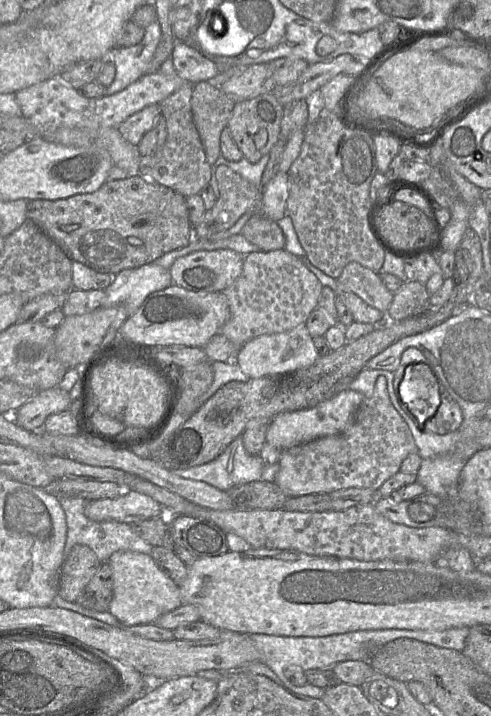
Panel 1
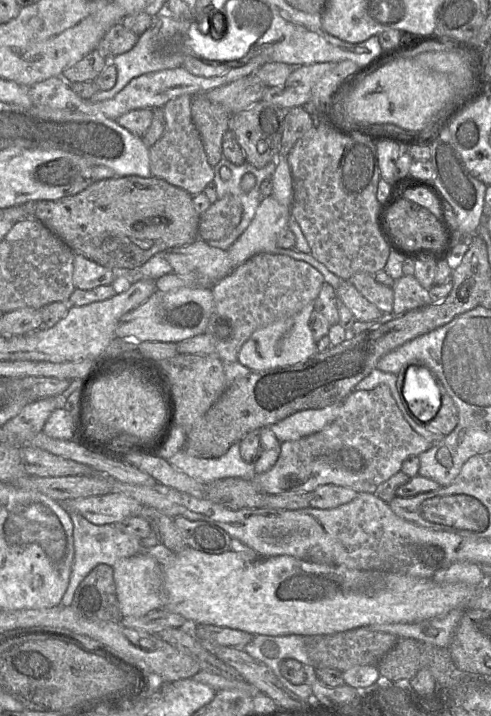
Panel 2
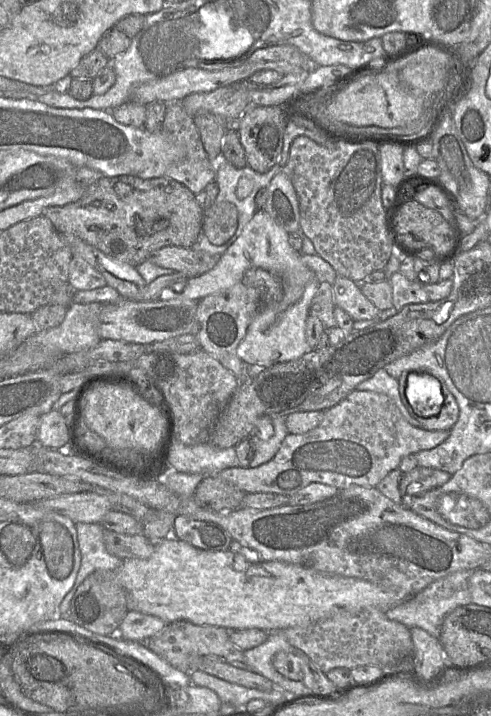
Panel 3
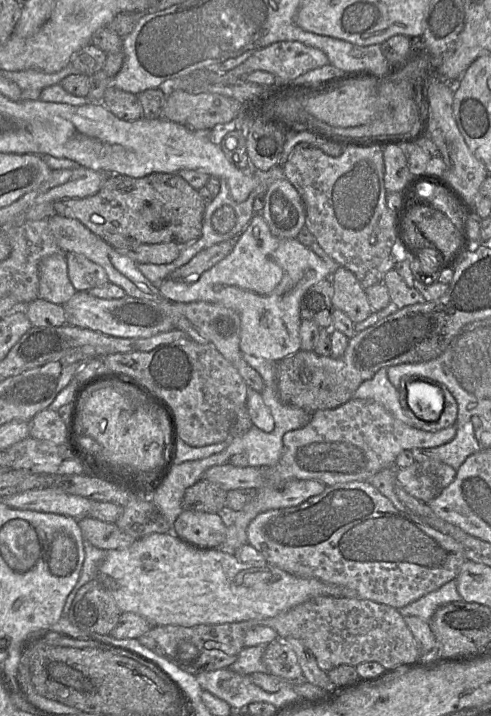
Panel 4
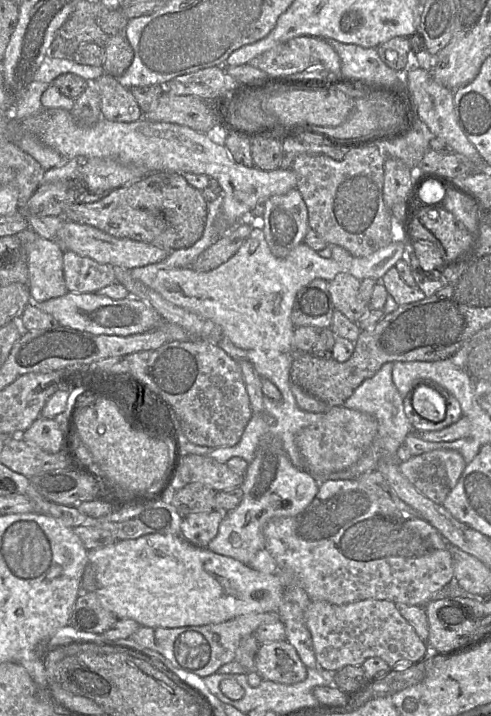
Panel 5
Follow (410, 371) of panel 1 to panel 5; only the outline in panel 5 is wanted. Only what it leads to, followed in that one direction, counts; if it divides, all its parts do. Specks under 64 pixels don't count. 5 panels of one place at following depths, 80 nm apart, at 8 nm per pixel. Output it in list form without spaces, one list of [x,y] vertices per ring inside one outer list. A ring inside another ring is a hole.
[[[420,383],[412,391],[414,410],[431,422],[441,421],[446,414],[446,401],[432,383]]]

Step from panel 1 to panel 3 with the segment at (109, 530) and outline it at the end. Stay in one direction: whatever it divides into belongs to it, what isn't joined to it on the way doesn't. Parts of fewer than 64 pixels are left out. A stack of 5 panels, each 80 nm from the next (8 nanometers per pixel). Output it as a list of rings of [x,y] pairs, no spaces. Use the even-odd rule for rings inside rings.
[[[76,523],[81,565],[73,587],[63,598],[59,610],[62,618],[68,618],[71,600],[83,580],[98,570],[116,571],[122,559],[110,554],[104,544],[102,523]]]

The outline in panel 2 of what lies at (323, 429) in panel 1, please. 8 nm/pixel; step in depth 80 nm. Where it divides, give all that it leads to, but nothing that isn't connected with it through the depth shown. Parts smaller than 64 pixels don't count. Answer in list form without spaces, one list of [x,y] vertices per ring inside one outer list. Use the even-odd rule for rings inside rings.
[[[342,402],[323,408],[298,411],[270,426],[280,443],[297,440],[323,430],[339,415]]]

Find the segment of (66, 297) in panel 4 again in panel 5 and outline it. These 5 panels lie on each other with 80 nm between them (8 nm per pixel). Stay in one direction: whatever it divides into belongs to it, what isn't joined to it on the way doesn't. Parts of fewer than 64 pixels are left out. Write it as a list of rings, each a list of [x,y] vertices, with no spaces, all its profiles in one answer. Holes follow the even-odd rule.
[[[30,227],[16,235],[28,255],[31,301],[39,303],[67,294],[62,247],[57,242],[41,237]]]

